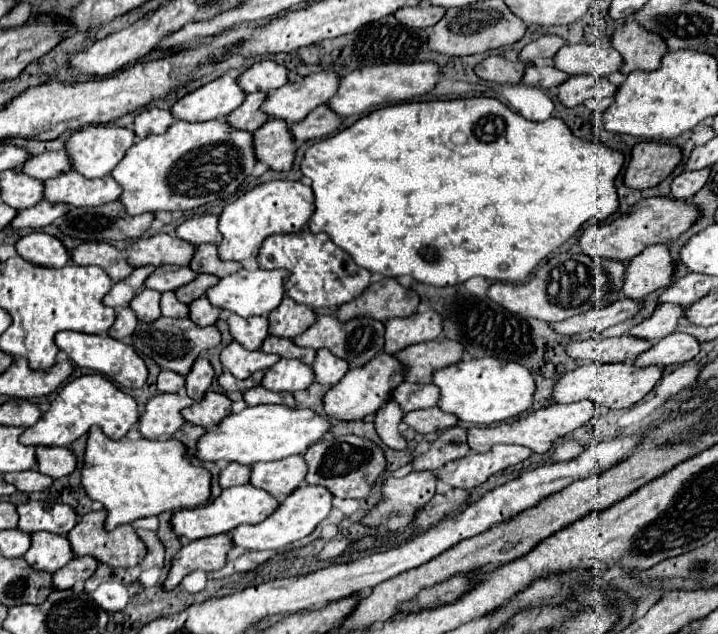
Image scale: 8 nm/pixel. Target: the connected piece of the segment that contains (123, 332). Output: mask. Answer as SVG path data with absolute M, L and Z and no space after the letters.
M124 307L118 311L118 317L116 317L116 323L110 327L108 335L114 337L114 339L124 339L124 337L130 337L134 333L138 325L138 317L136 313L130 309L130 307Z

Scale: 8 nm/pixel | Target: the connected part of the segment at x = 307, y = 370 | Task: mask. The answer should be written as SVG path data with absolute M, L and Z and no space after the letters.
M280 359L276 365L266 369L262 387L270 391L300 391L314 383L314 371L310 365L298 359Z

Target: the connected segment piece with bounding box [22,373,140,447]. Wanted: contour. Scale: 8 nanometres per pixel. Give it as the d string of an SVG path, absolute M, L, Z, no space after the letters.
M100 373L82 375L72 379L54 399L52 407L40 417L40 421L22 433L24 445L60 445L68 447L78 437L86 435L92 425L98 425L110 439L122 439L130 427L138 425L138 403L128 393L120 391L110 379Z

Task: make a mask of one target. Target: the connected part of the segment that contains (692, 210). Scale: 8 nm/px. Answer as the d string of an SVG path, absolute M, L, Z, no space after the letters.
M648 197L648 199L642 199L638 205L634 205L626 215L610 223L586 227L580 235L580 247L590 257L610 257L610 259L630 261L638 253L642 253L648 245L676 241L700 217L702 217L702 211L692 201L678 201L674 197Z

